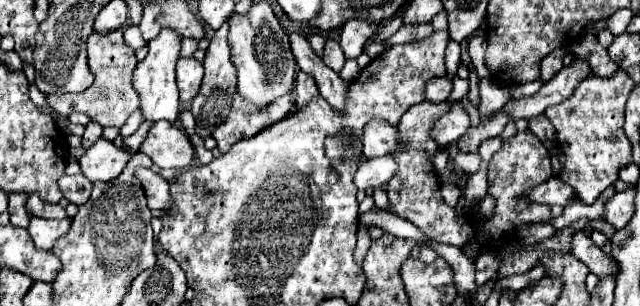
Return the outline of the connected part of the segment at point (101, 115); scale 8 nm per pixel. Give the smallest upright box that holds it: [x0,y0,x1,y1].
[47,29,139,129]

